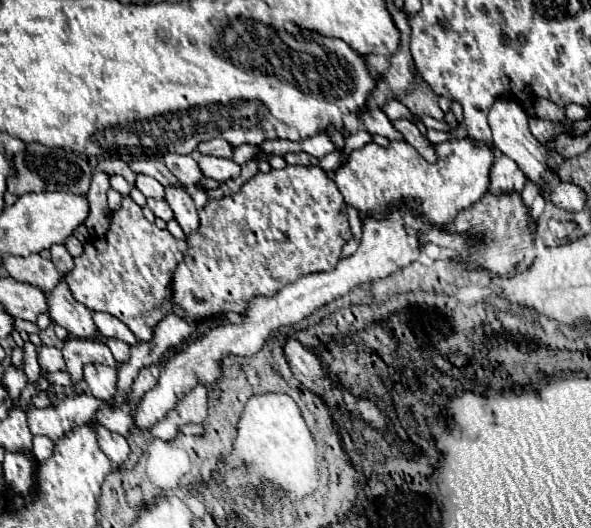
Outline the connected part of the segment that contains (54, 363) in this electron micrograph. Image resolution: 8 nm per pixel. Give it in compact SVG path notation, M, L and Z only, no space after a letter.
M39 346L37 348L37 362L39 362L41 370L45 370L45 372L65 370L65 360L61 356L61 350L57 350L57 348Z

